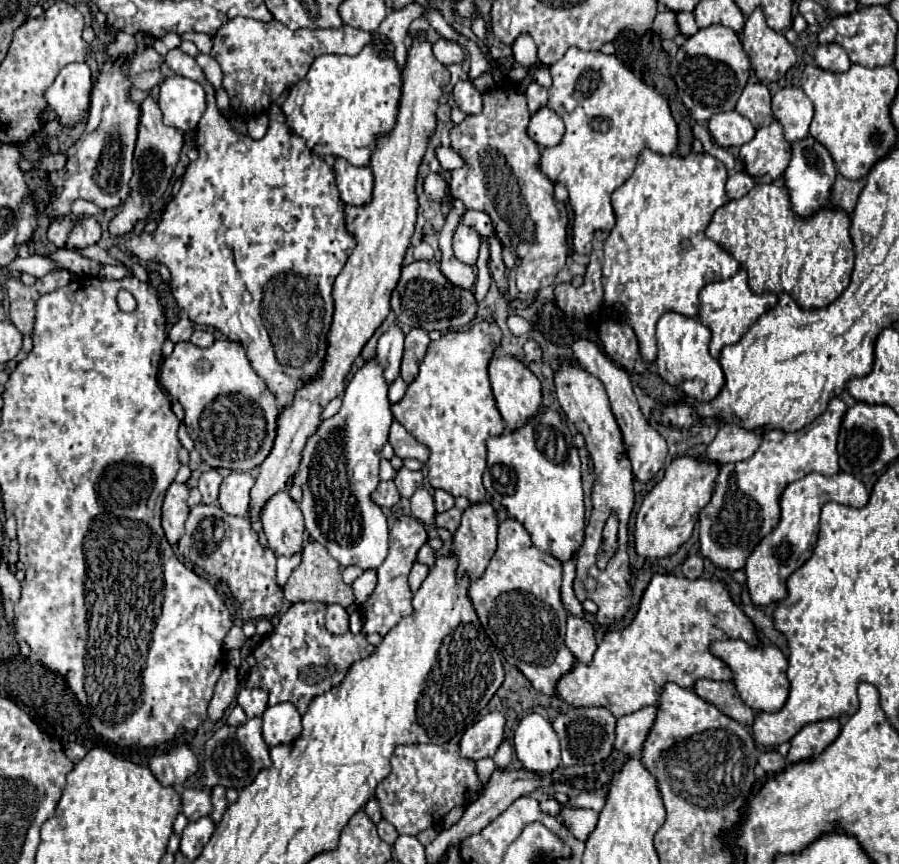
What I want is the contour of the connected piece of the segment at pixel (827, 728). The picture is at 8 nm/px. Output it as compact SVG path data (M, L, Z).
M825 719L825 721L805 725L791 739L791 749L785 759L789 763L799 763L821 755L835 741L839 731L841 731L841 725L837 719Z

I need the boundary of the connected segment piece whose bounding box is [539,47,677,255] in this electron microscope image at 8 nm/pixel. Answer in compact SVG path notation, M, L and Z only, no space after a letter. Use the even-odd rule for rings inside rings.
M569 47L549 71L553 85L547 107L563 119L565 135L559 145L541 151L539 169L549 181L561 183L569 191L575 215L573 249L589 255L595 231L611 231L615 225L611 193L631 177L643 149L661 155L675 151L677 123L665 97L625 69L615 55Z

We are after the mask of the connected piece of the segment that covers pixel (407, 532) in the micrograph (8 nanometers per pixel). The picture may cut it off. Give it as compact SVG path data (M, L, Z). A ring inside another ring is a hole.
M395 521L393 523L391 533L389 533L389 555L383 561L383 565L377 569L379 573L377 587L371 593L371 597L361 605L361 611L365 615L365 625L363 625L365 633L379 633L381 637L385 637L403 617L413 613L413 605L411 605L413 593L409 589L407 577L415 563L417 551L425 543L427 543L427 531L423 523L419 521Z

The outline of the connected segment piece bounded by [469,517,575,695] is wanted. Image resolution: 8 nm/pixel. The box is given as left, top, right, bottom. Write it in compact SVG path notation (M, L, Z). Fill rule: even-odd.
M511 519L499 523L497 551L483 577L469 587L469 599L477 617L503 657L521 669L533 687L555 695L557 681L573 669L575 657L565 649L567 611L561 603L561 561L531 545L525 527Z

